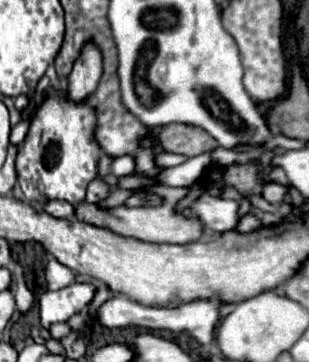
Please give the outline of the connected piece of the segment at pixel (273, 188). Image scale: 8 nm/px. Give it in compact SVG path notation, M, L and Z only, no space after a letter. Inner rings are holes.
M269 183L262 189L262 196L271 204L283 202L287 188L279 183Z

